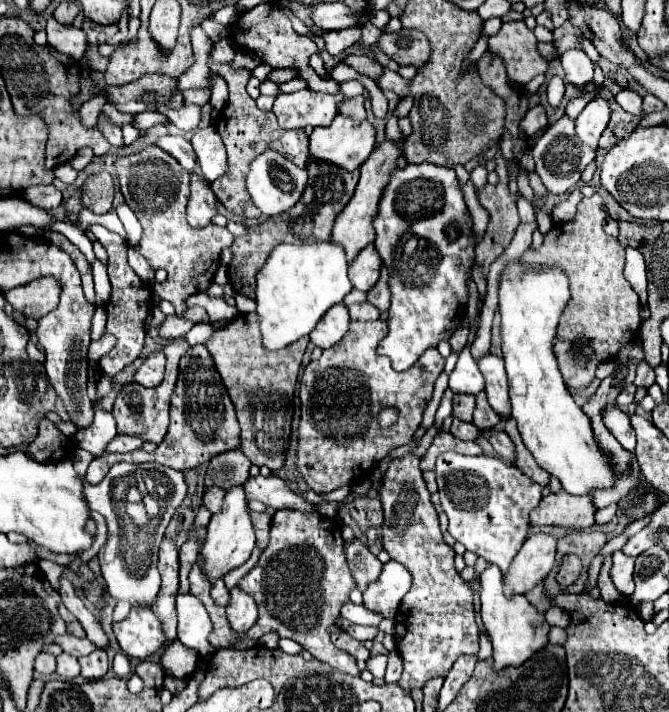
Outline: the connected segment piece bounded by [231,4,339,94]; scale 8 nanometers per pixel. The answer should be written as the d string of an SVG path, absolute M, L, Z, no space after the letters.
M259 4L249 12L243 12L239 20L231 26L235 42L239 50L249 52L257 58L263 58L261 62L267 62L271 68L285 68L285 70L295 70L297 78L307 82L307 88L313 92L333 92L337 94L339 84L335 80L321 80L315 70L309 66L311 54L317 50L317 44L309 36L301 36L293 30L289 18L285 16L283 8L277 4Z

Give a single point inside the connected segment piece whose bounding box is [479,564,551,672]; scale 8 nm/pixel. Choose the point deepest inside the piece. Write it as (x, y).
(517, 629)

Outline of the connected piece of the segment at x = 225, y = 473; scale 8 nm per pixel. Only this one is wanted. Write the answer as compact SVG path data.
M231 450L215 456L209 462L207 474L205 474L205 488L207 486L219 486L219 488L233 488L241 486L249 478L251 462L241 450Z

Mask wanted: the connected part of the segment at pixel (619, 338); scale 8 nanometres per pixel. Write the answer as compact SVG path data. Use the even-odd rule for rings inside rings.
M599 194L591 196L591 198L583 198L577 206L577 214L575 220L565 222L565 224L555 224L547 234L543 244L537 250L525 250L525 254L521 256L523 262L527 262L529 266L541 266L541 268L549 268L549 266L559 266L567 276L569 276L569 292L571 298L559 318L557 324L557 332L553 338L553 352L555 358L559 362L559 372L563 374L563 380L569 388L585 388L587 384L591 384L591 380L595 378L595 368L601 362L607 362L611 358L615 358L617 350L637 338L639 334L639 298L633 292L631 284L627 282L627 278L623 276L623 266L625 266L625 248L617 242L617 238L611 238L603 232L601 222L607 218L607 212L603 210L603 200Z

